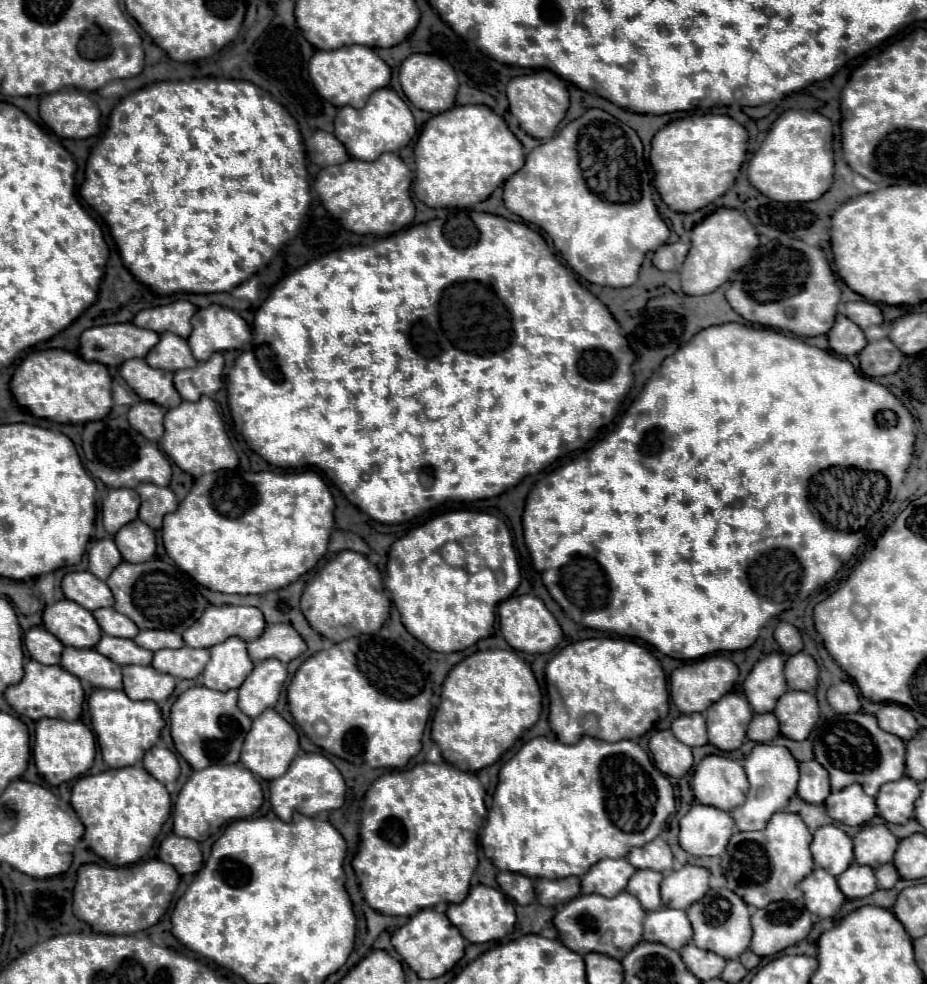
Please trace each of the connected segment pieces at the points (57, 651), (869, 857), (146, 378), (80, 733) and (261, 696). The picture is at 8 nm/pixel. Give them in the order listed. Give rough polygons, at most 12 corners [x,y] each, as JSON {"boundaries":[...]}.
{"boundaries":[[[43,627],[25,633],[25,647],[43,665],[57,665],[63,643]],[[865,825],[855,837],[855,861],[893,861],[899,839],[885,825]],[[145,359],[125,361],[121,377],[145,401],[167,409],[183,401],[173,373]],[[39,719],[33,759],[49,785],[87,773],[95,737],[81,721]],[[261,661],[239,687],[239,709],[253,719],[275,707],[287,667]]]}

